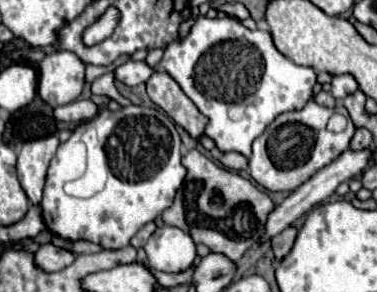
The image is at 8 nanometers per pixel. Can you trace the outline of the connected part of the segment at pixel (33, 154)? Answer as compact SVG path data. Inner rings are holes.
M49 135L43 139L23 143L23 147L19 151L17 177L33 205L37 205L41 201L45 173L47 173L51 157L57 151L57 145L59 145L57 135Z

